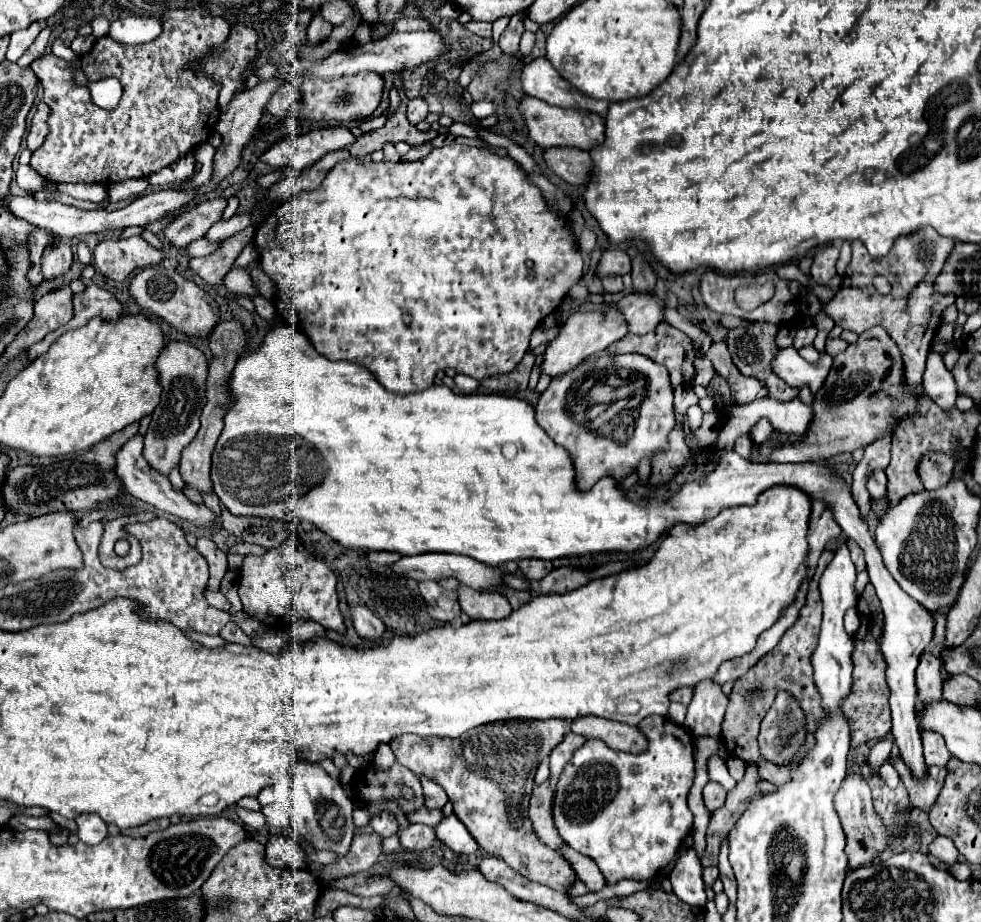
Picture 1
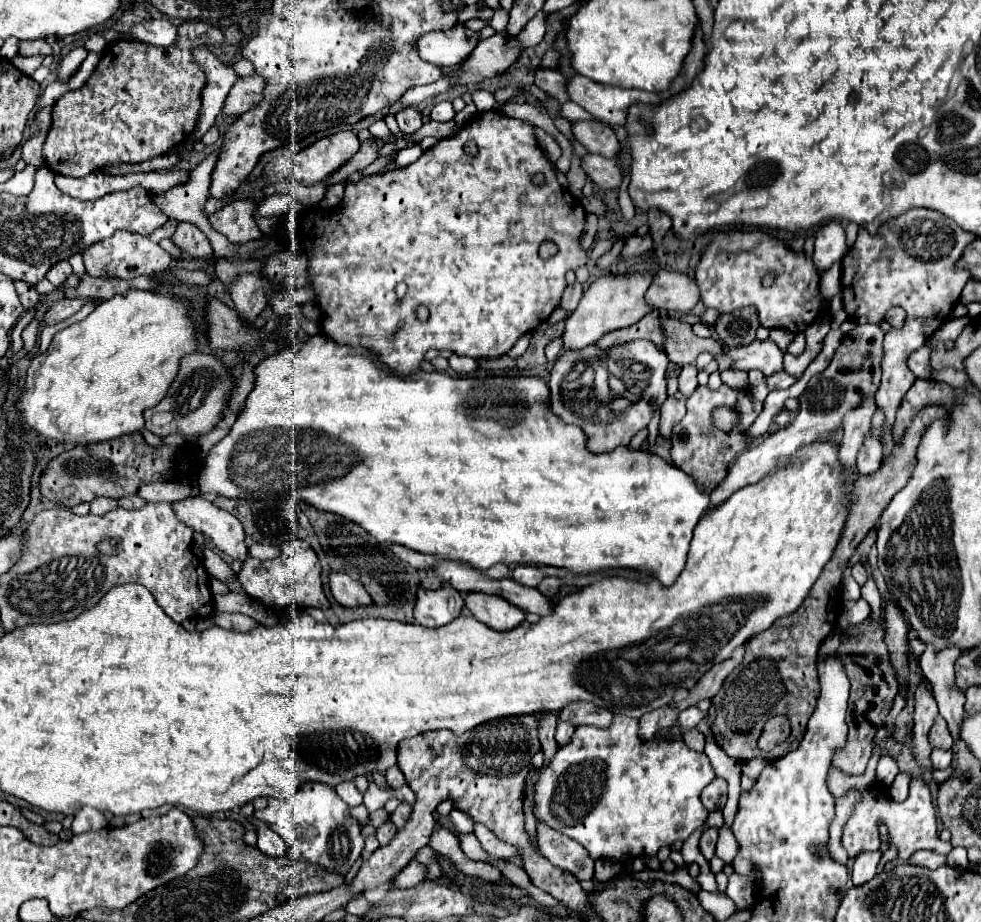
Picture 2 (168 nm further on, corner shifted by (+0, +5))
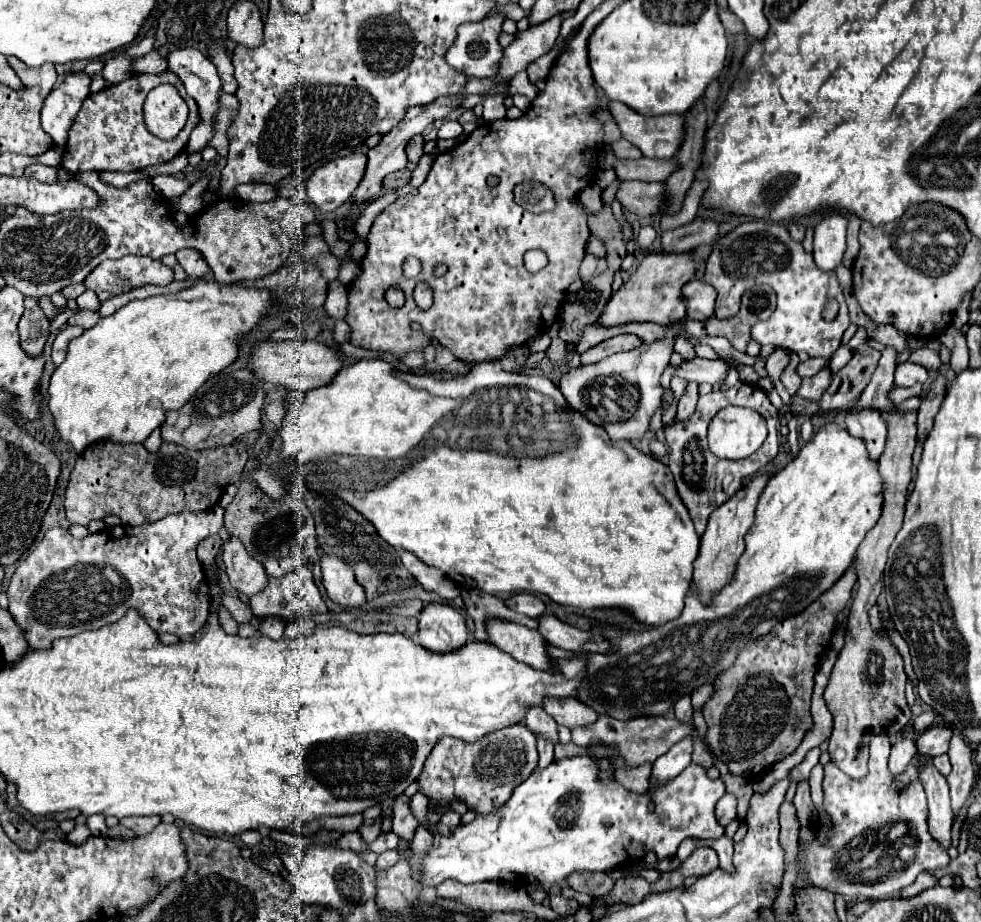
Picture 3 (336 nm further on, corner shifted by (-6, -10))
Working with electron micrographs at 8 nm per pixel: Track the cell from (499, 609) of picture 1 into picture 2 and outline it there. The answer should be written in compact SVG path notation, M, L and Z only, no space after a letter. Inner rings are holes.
M470 591L466 595L466 607L478 621L496 631L510 631L526 619L522 609L514 607L512 603L508 603L504 597L498 595Z

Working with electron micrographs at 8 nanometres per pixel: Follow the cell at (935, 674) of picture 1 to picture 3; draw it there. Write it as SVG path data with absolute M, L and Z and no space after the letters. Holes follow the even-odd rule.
M916 754L918 758L918 780L922 782L928 796L928 826L930 832L940 844L950 848L950 826L952 826L952 806L950 806L950 788L946 778L938 772L928 754Z

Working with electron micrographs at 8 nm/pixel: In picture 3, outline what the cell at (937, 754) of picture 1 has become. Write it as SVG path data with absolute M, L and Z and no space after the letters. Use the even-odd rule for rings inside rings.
M930 726L916 738L918 752L930 752L930 756L948 754L948 742L950 742L952 730L946 726Z

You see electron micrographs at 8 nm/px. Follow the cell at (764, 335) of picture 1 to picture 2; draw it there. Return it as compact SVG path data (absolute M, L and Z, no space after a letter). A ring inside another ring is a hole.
M744 307L726 315L720 315L716 319L716 333L722 339L726 347L736 347L754 341L756 329L760 327L758 323L758 313L754 307Z

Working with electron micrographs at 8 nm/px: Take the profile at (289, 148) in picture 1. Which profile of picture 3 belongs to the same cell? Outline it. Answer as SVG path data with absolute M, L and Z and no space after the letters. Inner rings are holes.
M352 152L320 166L306 182L306 192L320 212L334 212L358 188L366 168L366 154Z

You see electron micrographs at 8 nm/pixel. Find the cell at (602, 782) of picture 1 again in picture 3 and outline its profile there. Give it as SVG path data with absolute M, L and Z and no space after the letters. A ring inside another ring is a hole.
M592 754L554 760L548 768L536 768L536 772L514 790L500 812L476 816L470 824L460 824L448 838L434 836L434 848L422 862L422 884L436 886L446 878L454 878L462 884L502 880L526 886L536 882L562 882L576 870L606 872L612 868L630 868L642 862L648 852L664 860L674 856L678 844L688 836L704 840L724 836L724 828L714 818L714 806L724 792L724 782L720 778L708 778L704 766L698 764L690 764L680 776L656 788L650 786L646 794L638 796L626 790L612 774L602 774L600 758Z

